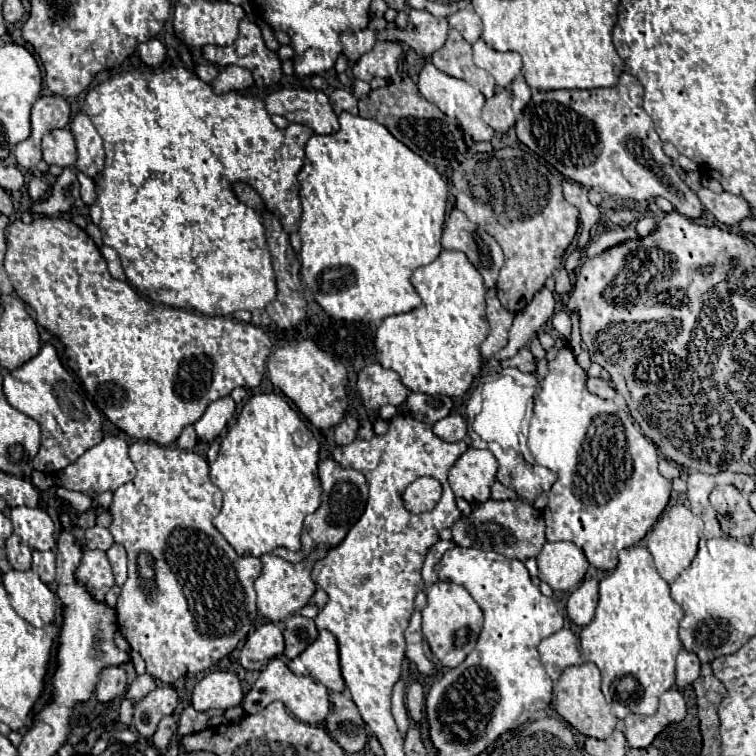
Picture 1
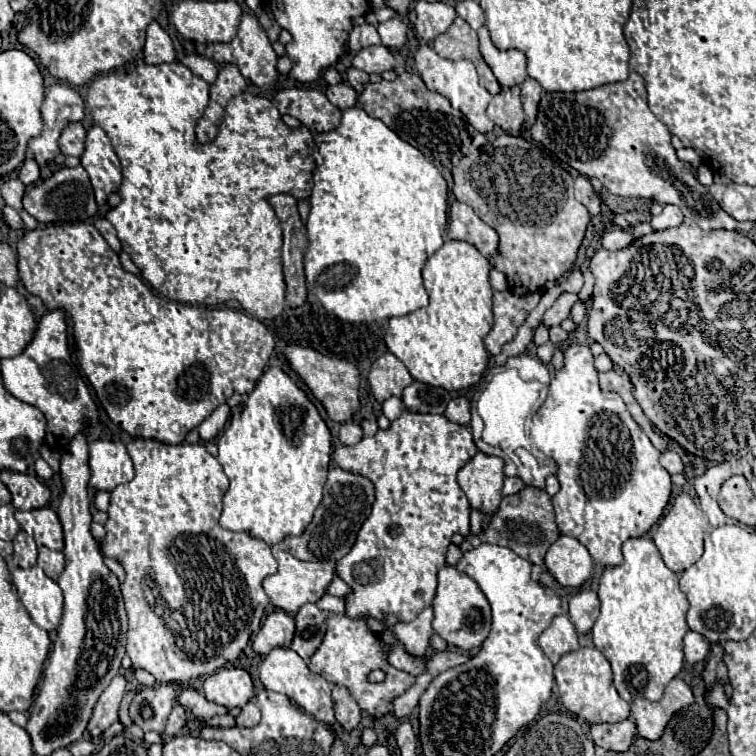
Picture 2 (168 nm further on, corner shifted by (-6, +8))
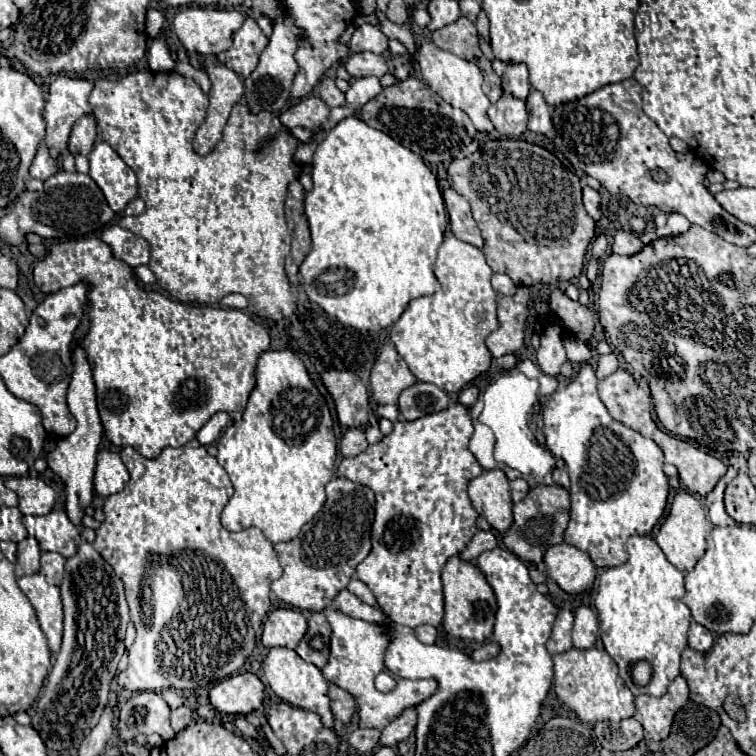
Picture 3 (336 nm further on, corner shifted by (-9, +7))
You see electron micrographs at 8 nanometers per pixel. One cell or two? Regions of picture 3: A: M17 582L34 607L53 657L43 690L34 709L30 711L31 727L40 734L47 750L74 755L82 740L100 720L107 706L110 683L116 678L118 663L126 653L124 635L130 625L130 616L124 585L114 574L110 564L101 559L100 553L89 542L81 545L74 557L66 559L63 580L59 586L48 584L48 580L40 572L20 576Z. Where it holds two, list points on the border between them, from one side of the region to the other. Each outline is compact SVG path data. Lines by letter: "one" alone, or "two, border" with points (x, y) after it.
A: two, border (59, 586), (62, 603), (62, 638), (60, 648), (53, 658)

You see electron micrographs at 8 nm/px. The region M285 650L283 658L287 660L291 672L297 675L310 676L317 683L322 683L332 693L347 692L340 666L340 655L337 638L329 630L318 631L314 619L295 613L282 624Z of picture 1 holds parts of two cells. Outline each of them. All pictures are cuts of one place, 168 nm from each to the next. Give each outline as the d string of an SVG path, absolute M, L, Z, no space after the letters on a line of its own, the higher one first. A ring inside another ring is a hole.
M295 613L283 621L282 634L284 634L285 644L283 658L292 660L315 642L319 631L314 619Z
M329 630L319 631L315 642L299 654L297 658L287 660L291 672L310 676L322 683L332 693L347 692L340 666L337 638Z

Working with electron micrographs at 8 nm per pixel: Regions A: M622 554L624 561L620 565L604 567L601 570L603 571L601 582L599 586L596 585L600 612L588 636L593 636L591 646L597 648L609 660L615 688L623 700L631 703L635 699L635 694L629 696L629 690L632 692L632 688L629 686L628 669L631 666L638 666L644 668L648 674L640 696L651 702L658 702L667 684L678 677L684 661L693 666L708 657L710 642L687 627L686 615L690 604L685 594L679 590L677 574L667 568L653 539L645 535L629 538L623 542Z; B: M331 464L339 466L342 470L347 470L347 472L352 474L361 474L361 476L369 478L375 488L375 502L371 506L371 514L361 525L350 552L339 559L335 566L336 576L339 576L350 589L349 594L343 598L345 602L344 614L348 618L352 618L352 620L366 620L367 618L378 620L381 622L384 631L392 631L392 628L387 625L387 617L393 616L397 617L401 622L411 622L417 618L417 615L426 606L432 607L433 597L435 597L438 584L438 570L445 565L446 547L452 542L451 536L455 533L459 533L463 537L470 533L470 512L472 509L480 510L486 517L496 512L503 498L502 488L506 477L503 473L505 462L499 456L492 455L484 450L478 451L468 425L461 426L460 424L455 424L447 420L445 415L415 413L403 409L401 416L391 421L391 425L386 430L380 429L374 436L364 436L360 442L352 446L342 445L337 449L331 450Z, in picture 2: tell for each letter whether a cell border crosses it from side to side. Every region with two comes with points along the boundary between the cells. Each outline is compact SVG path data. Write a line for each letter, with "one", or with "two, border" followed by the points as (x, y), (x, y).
A: two, border (690, 629), (683, 636), (684, 660)
B: two, border (477, 450), (456, 473), (458, 486), (472, 508)

